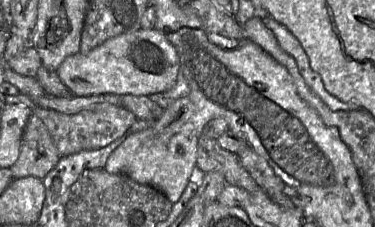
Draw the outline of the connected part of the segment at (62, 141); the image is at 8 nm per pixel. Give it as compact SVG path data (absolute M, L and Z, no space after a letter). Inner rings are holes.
M100 103L75 114L66 114L53 109L36 106L33 109L48 128L61 157L84 150L95 150L107 146L123 136L138 119L120 104Z

